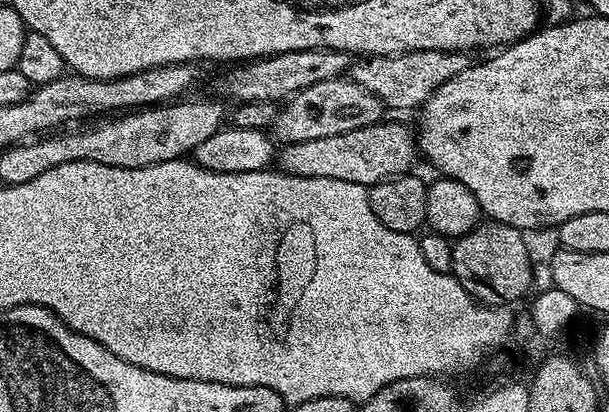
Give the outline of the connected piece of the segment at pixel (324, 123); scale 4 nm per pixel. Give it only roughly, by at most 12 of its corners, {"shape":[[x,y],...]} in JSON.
{"shape":[[351,78],[283,101],[281,145],[381,123],[384,104]]}

